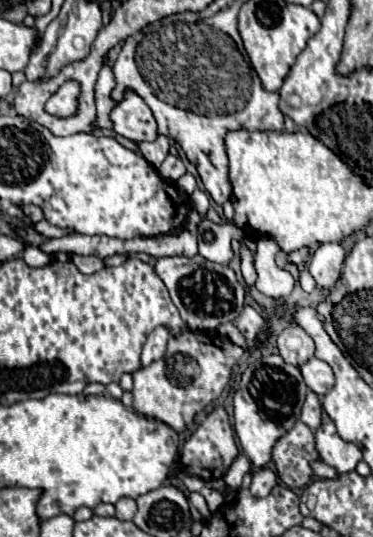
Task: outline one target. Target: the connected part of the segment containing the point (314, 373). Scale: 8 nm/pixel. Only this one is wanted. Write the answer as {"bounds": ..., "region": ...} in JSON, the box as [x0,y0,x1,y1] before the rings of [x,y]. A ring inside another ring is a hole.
{"bounds":[300,357,334,397],"region":[[[312,357],[306,365],[300,367],[302,377],[308,385],[308,389],[312,389],[314,393],[318,393],[320,397],[324,397],[332,387],[334,387],[334,373],[330,369],[330,365],[326,365],[326,361]]]}

